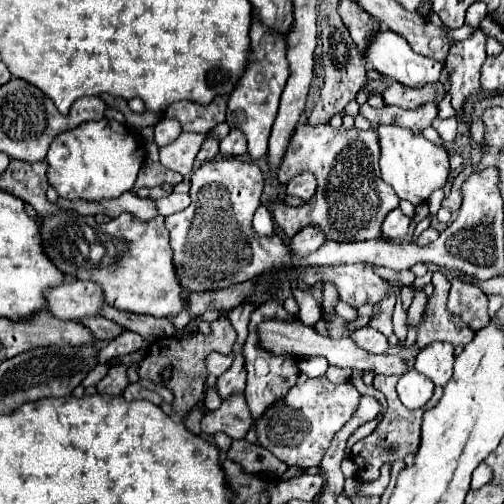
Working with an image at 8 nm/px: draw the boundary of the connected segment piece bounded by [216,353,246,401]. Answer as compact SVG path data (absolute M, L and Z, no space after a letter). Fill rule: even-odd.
M238 353L234 357L234 363L232 367L222 373L218 377L218 383L216 383L216 391L220 395L220 399L224 401L226 397L232 397L232 395L238 395L244 391L244 383L246 383L246 369L244 369L244 357L242 353Z

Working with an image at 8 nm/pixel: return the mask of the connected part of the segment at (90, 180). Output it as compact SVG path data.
M114 119L88 121L52 141L46 155L46 161L50 163L48 181L64 199L114 199L132 189L144 159L144 143L128 127Z

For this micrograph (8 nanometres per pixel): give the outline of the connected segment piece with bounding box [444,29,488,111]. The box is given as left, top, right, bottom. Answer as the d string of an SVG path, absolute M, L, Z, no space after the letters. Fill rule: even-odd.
M478 29L470 39L458 41L450 47L446 67L452 83L452 105L456 111L462 109L464 101L480 91L480 67L486 61L486 35Z

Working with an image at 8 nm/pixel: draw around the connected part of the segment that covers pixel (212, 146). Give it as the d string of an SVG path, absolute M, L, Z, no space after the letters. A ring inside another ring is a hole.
M208 135L208 137L204 139L204 143L202 143L200 153L198 153L196 159L198 159L200 163L204 163L204 161L212 161L216 155L218 155L218 139L212 137L212 135Z

